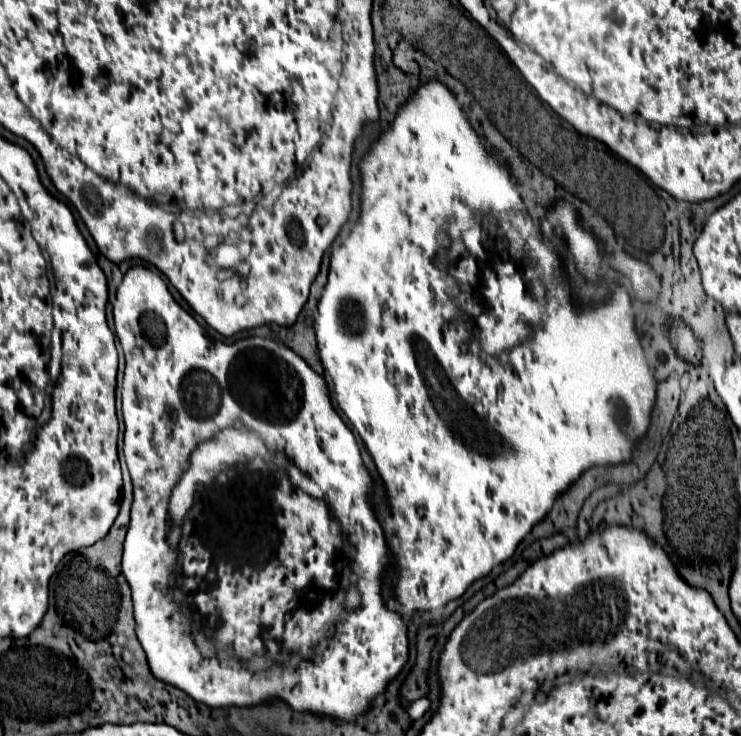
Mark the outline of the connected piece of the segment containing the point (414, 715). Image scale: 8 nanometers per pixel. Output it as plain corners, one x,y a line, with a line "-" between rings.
419,698
419,700
415,700
413,704
409,704
407,714
409,714
411,720
417,720
417,718
421,718
427,710
429,710
429,700
427,700
427,698

